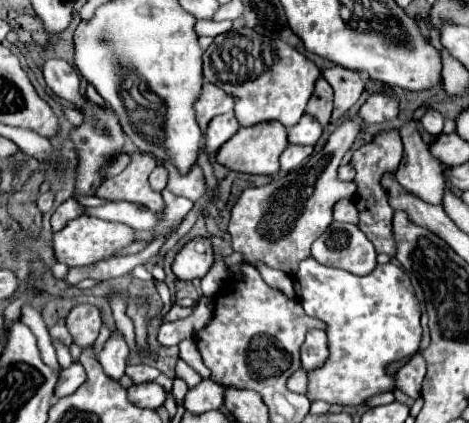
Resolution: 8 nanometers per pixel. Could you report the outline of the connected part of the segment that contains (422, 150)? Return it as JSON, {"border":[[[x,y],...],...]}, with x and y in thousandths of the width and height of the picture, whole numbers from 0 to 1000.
{"border":[[[883,284],[853,307],[853,322],[861,336],[861,374],[844,407],[849,435],[908,482],[942,482],[951,449],[942,421],[947,392],[913,359],[913,340],[896,326]]]}

